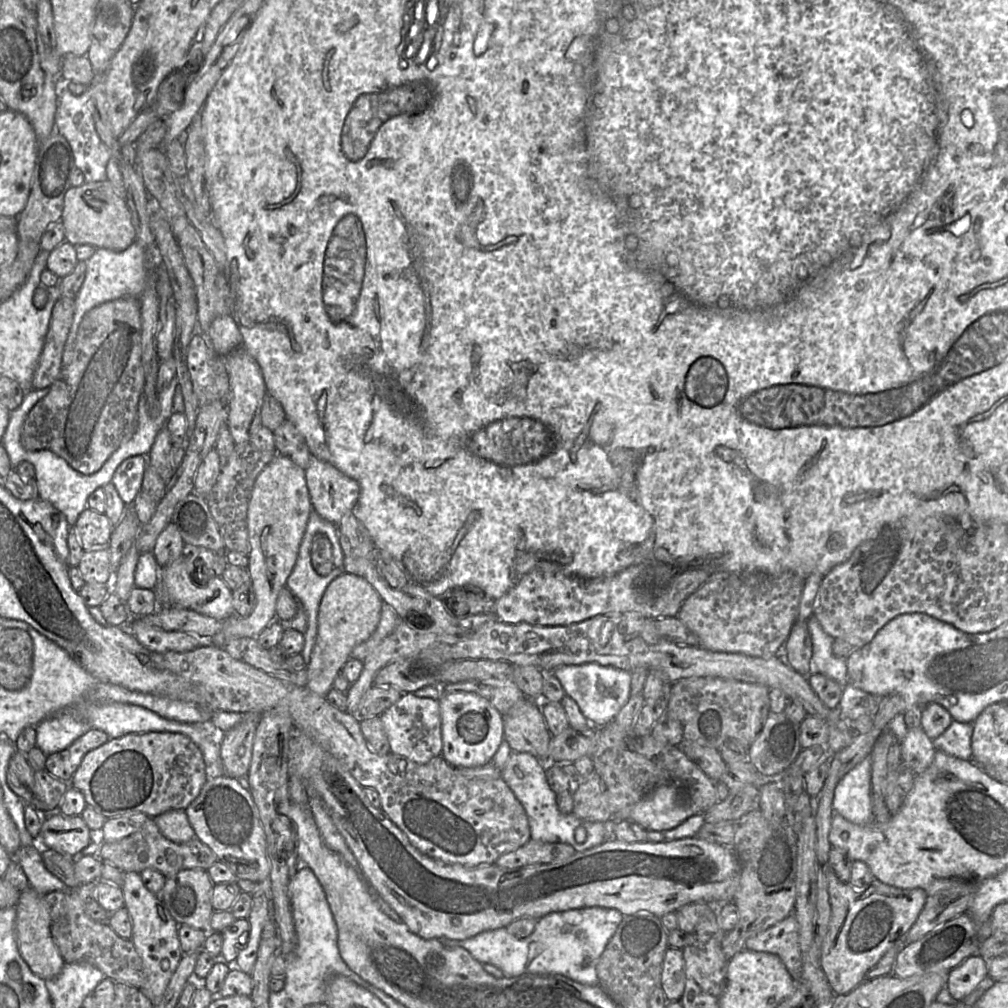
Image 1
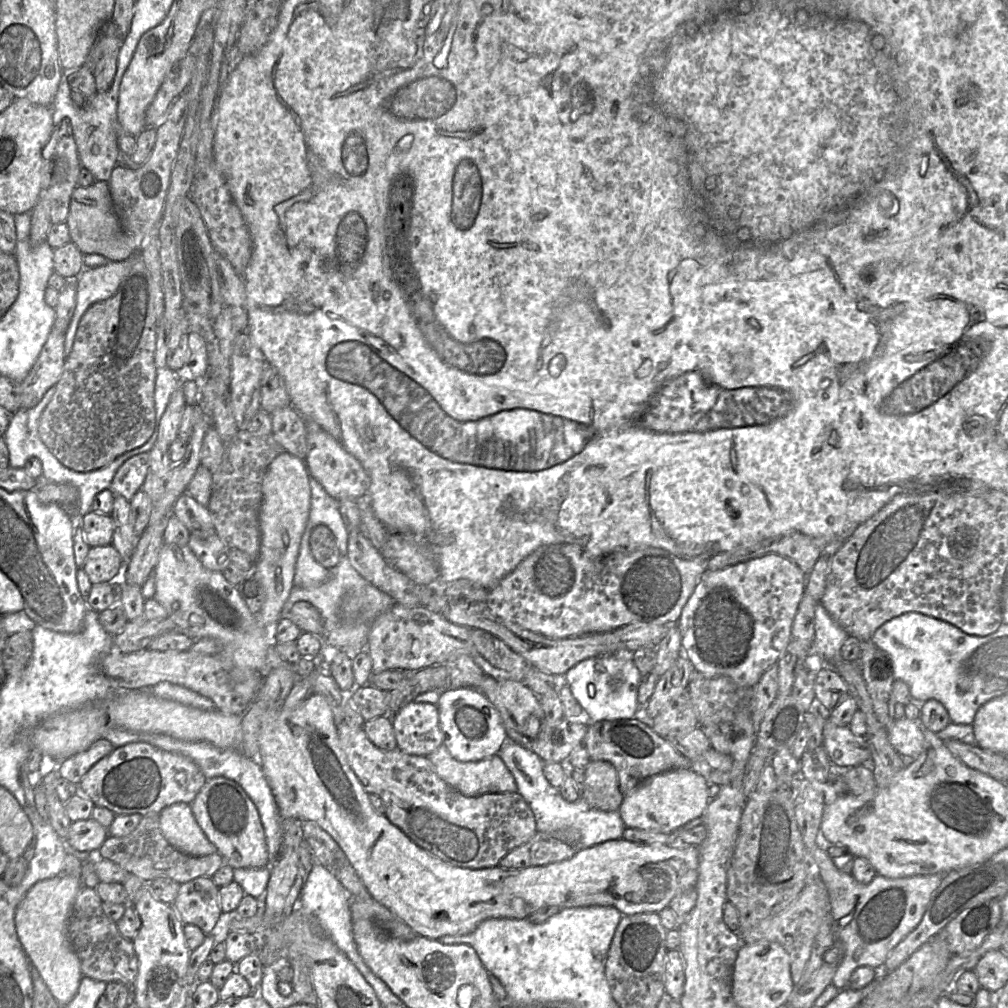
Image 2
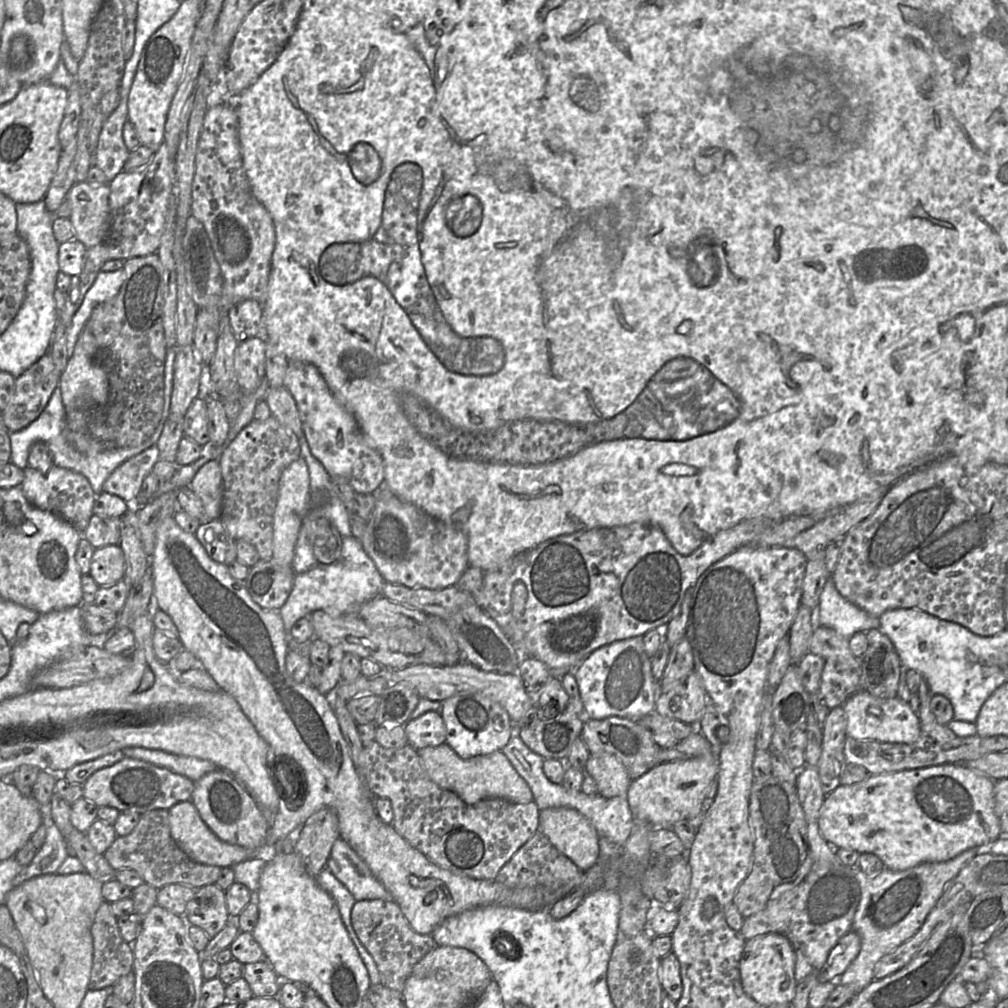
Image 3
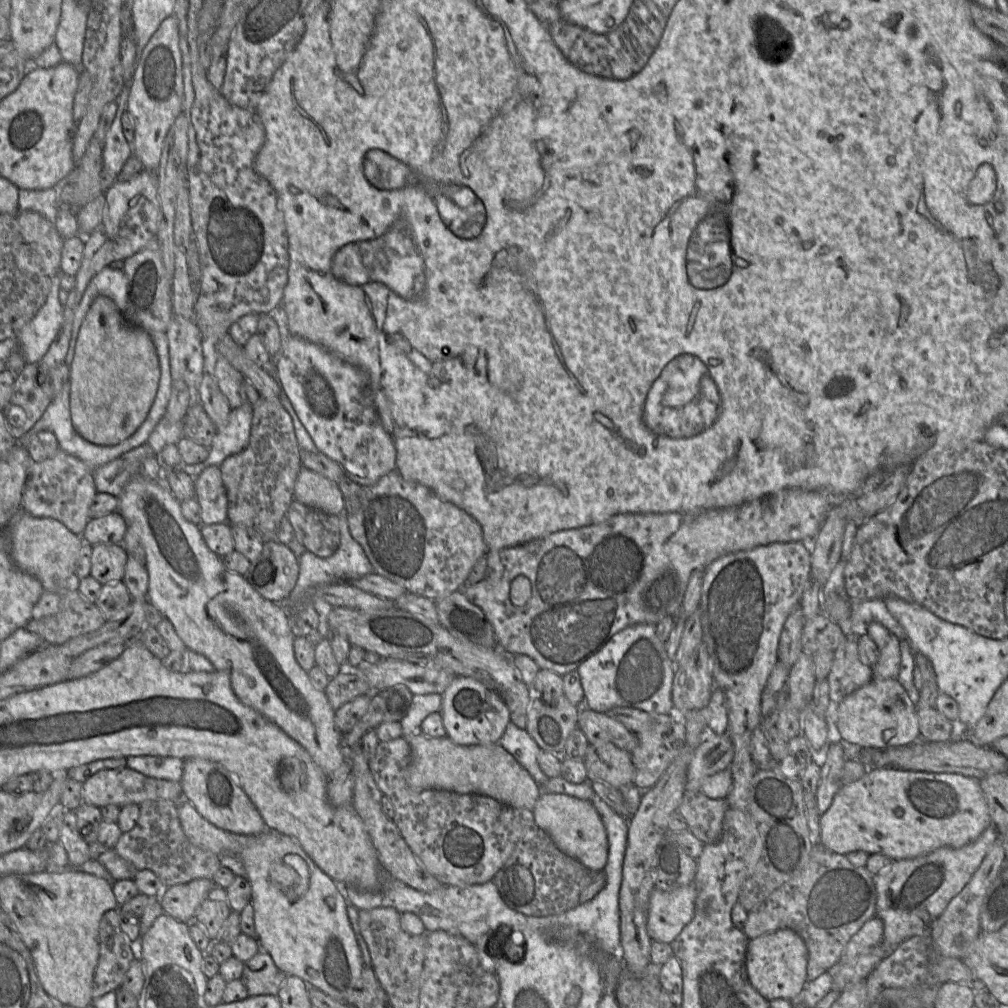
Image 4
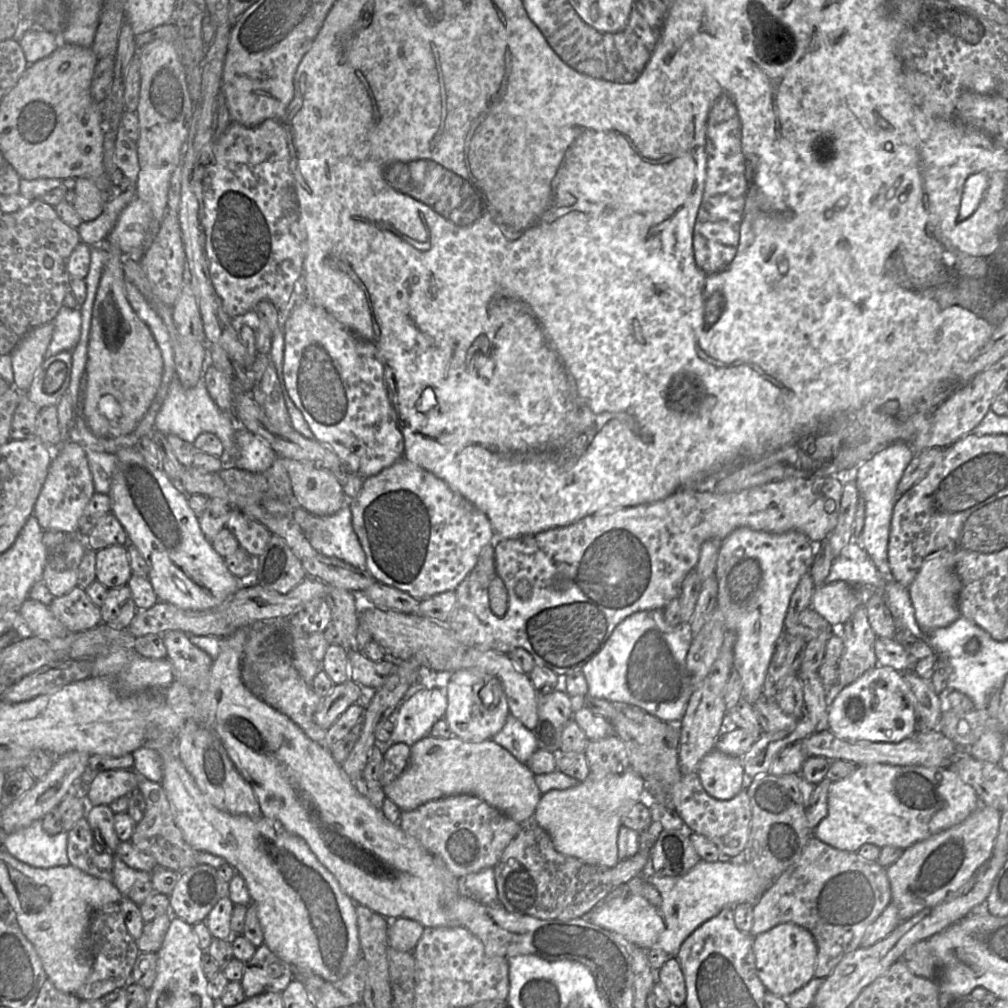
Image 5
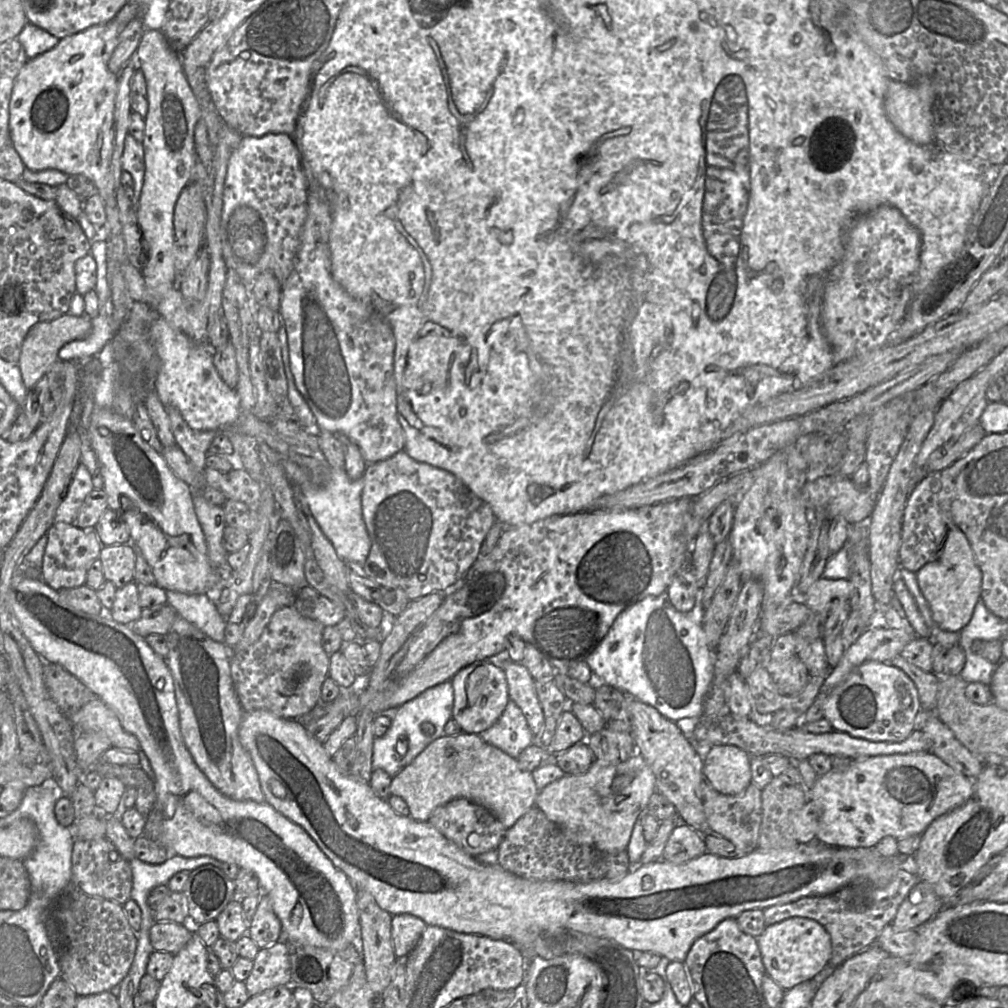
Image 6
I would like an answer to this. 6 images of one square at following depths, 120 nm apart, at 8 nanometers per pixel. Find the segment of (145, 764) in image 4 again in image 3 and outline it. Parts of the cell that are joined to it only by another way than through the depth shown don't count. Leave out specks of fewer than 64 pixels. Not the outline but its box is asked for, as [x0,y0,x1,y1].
[121,747,218,782]

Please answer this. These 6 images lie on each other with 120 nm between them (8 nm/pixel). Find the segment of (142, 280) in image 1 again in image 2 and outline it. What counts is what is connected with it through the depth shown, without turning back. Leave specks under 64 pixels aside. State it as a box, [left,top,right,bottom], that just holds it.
[65,257,131,358]

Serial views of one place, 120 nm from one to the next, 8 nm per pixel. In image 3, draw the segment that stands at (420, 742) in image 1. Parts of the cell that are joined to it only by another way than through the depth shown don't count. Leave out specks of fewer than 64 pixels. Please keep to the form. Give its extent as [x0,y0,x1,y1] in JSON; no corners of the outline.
[404,711,446,750]

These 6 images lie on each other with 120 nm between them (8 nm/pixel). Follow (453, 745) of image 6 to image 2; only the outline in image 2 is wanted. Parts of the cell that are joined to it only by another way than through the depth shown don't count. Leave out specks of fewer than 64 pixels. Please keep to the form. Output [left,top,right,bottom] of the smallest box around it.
[426,743,517,797]

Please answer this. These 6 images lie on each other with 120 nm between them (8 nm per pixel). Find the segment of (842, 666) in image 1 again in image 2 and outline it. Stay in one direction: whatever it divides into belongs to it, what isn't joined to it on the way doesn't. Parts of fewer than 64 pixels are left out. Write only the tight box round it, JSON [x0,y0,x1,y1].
[803,602,848,671]

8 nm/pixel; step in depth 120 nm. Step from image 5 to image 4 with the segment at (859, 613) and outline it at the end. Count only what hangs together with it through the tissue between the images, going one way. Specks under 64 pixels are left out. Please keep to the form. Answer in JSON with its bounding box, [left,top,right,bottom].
[826,635,874,704]

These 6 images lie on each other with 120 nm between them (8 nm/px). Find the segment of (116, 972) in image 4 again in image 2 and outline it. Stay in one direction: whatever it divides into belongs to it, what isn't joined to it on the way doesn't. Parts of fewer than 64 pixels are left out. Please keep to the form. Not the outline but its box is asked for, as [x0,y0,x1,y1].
[68,886,139,986]

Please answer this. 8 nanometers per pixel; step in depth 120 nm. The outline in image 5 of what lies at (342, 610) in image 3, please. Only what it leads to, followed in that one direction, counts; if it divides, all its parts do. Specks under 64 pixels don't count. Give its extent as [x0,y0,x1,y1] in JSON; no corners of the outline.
[309,503,366,570]

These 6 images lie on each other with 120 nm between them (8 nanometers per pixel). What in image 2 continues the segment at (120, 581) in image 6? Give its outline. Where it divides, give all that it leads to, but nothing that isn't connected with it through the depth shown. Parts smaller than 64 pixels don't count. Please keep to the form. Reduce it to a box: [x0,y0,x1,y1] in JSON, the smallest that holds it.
[82,545,125,585]

